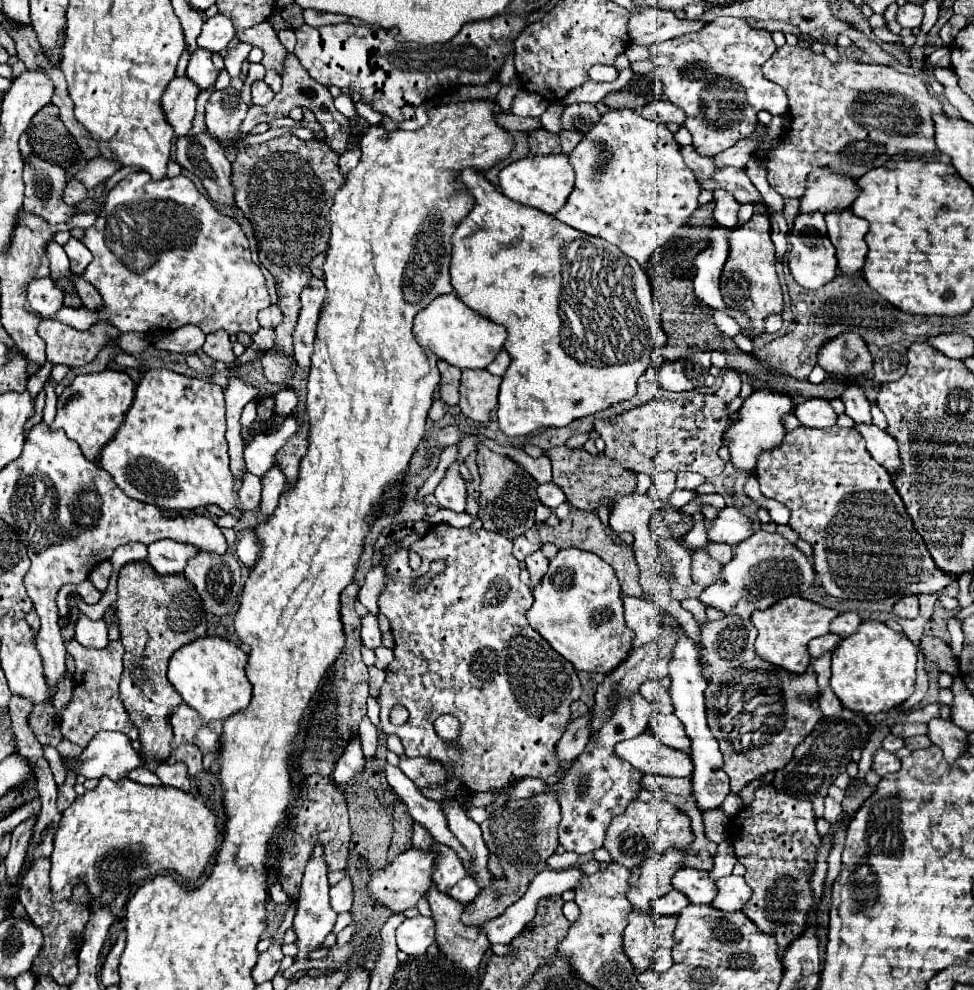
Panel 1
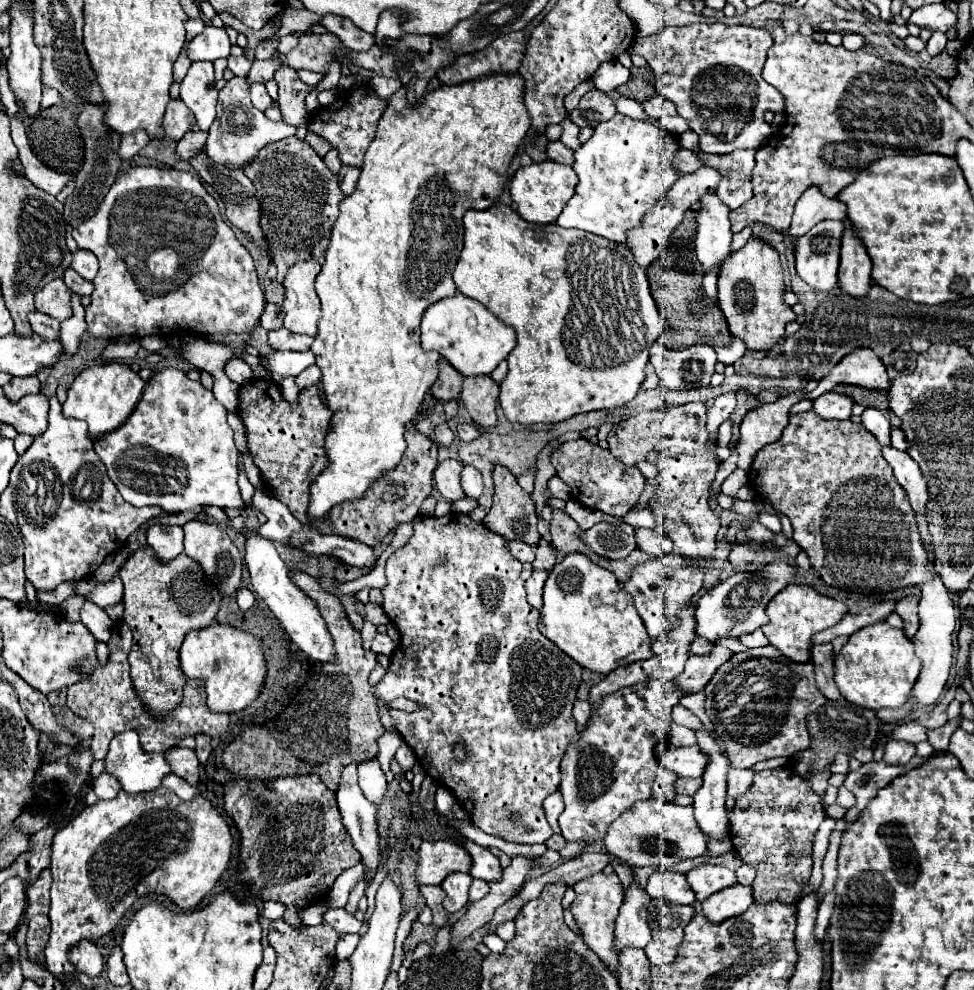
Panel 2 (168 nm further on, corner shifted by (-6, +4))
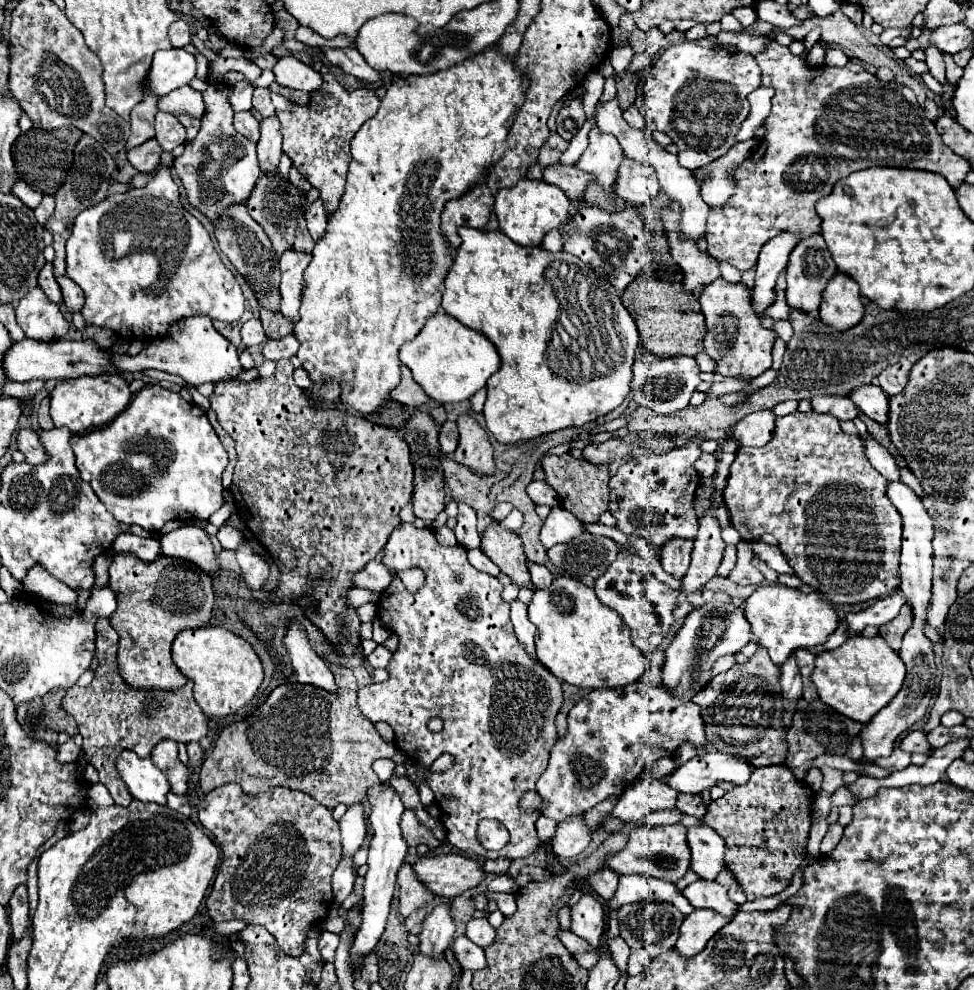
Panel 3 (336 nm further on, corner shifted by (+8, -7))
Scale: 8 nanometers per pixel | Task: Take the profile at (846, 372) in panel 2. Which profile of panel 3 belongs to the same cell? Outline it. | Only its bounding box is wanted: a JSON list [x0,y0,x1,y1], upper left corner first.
[849,385,889,425]

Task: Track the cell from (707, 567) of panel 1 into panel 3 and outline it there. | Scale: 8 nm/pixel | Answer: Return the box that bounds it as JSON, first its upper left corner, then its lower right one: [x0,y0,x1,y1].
[609,435,705,547]

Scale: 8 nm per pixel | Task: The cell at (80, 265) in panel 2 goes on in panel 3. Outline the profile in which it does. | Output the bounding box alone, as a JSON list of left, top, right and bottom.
[57,277,85,313]

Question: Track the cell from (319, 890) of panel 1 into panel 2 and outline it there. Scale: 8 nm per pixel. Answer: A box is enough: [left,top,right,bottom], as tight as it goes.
[323,908,361,934]

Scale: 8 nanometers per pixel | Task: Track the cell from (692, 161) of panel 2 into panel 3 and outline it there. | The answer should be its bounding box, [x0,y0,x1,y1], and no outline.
[613,157,659,203]

